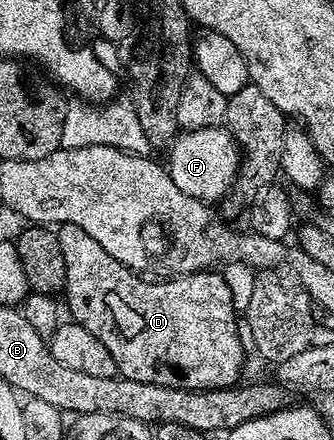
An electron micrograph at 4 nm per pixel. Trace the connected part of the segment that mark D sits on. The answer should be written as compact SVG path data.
M60 224L56 228L59 237L59 249L63 249L63 261L67 261L67 281L63 292L63 303L69 306L72 322L83 325L83 329L90 331L93 336L99 337L99 341L103 341L103 345L107 348L107 353L111 353L111 357L115 357L115 365L117 366L117 374L123 379L131 381L147 381L151 385L163 385L171 389L187 389L188 391L210 391L216 387L234 386L241 378L241 366L245 363L245 347L241 344L241 335L237 332L237 319L239 323L239 312L235 305L232 304L231 292L228 288L224 277L216 270L196 271L190 275L179 275L176 277L166 278L164 281L154 281L149 277L142 277L136 271L130 271L129 268L122 265L119 261L115 261L115 257L111 257L111 253L107 253L107 249L103 249L103 245L99 245L99 241L95 241L95 237L91 237L91 233L83 233L83 229L79 229L79 225Z

